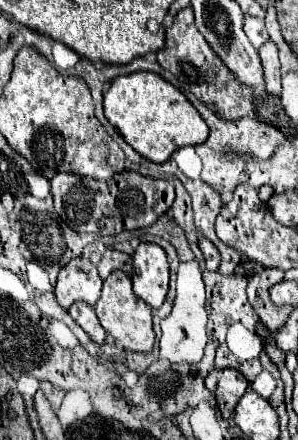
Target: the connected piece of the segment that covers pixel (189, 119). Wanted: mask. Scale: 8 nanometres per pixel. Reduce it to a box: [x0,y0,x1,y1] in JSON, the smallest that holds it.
[105,71,209,163]

